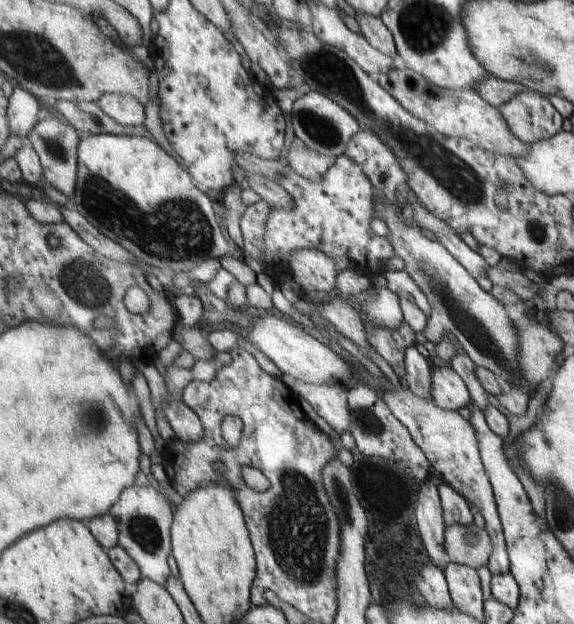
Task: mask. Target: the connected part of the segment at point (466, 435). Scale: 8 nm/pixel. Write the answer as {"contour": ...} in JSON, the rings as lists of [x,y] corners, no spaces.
{"contour":[[[390,386],[390,388],[393,389],[392,392],[380,391],[380,395],[395,416],[411,431],[414,441],[431,463],[433,472],[439,476],[441,482],[450,484],[457,492],[460,492],[472,505],[472,509],[476,509],[482,515],[485,521],[484,527],[489,531],[495,547],[488,565],[492,577],[510,572],[511,561],[507,539],[497,508],[493,485],[482,457],[479,435],[474,424],[470,420],[464,419],[458,410],[444,409],[435,401],[425,400],[414,395],[410,389],[404,391],[402,387],[396,389]]]}

